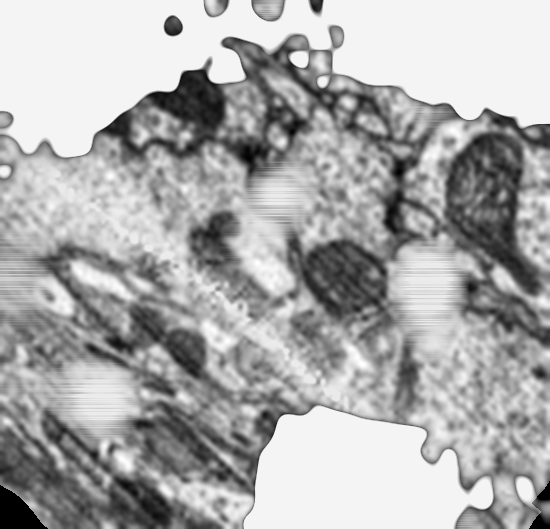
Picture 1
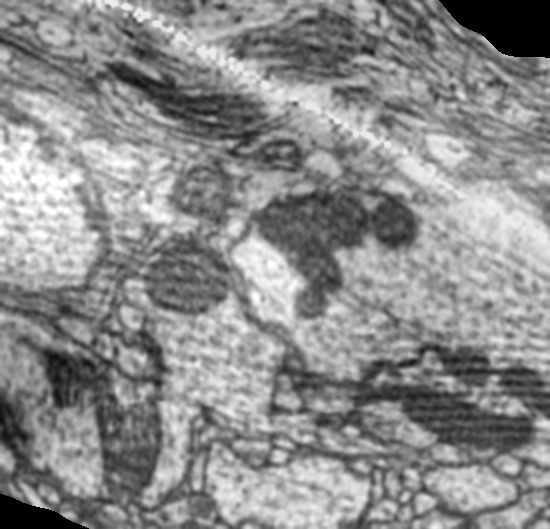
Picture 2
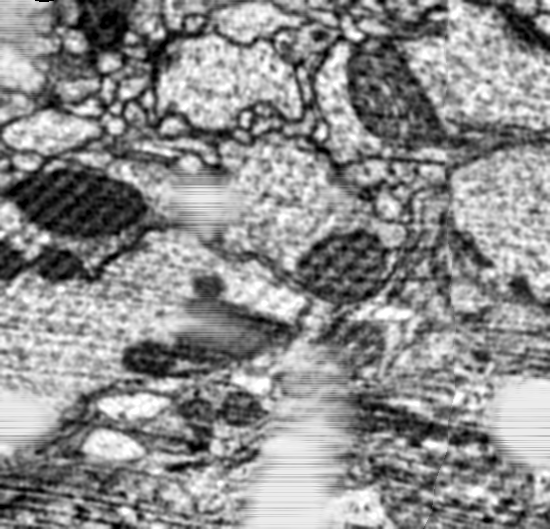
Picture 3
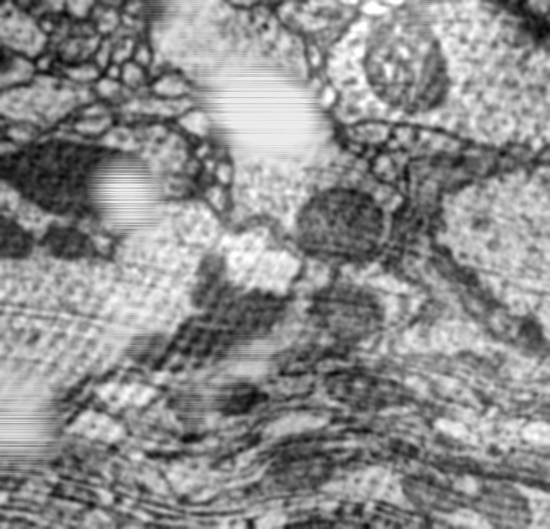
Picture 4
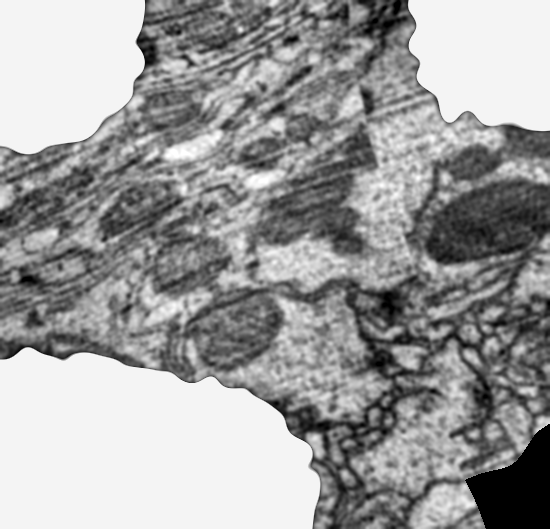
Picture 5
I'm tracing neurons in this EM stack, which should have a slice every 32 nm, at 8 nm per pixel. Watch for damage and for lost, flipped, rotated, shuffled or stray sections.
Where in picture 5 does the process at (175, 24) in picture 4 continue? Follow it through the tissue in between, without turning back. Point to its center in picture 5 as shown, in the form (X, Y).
(438, 436)

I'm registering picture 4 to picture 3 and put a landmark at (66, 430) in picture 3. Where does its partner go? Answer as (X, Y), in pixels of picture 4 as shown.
(57, 410)

